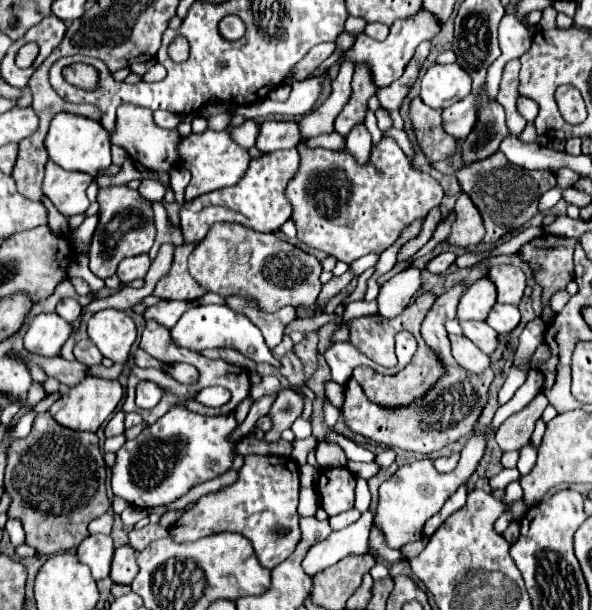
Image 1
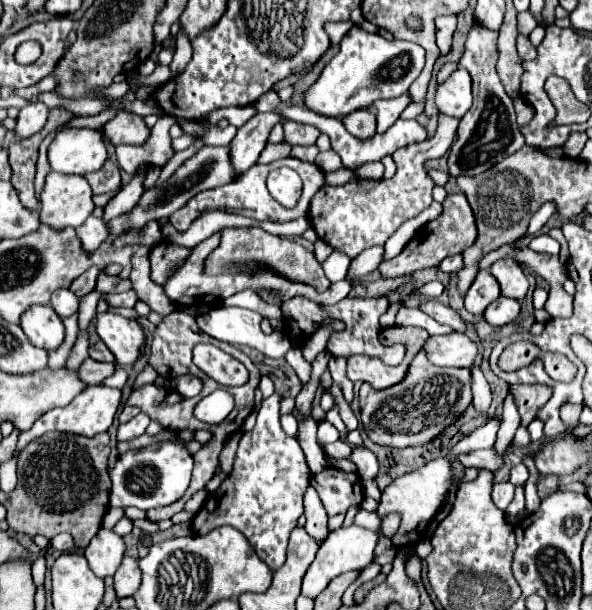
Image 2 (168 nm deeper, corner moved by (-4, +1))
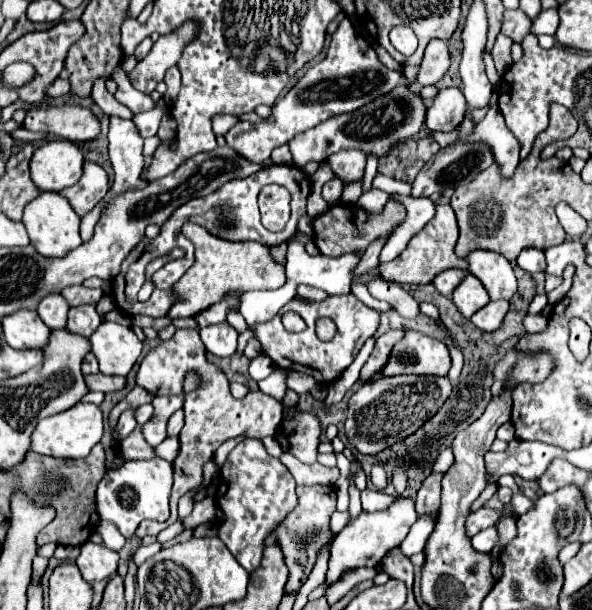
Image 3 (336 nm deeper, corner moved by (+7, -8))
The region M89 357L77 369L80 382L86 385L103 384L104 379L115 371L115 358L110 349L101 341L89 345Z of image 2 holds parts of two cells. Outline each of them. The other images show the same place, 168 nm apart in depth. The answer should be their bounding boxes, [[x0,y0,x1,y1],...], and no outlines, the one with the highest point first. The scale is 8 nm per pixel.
[[88,340,115,363],[77,356,115,385]]

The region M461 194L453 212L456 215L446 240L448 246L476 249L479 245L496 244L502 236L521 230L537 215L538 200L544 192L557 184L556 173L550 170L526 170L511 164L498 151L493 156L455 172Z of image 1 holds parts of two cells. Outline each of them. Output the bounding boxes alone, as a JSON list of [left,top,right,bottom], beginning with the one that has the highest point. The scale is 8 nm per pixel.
[[455,151,557,245],[443,192,485,249]]

